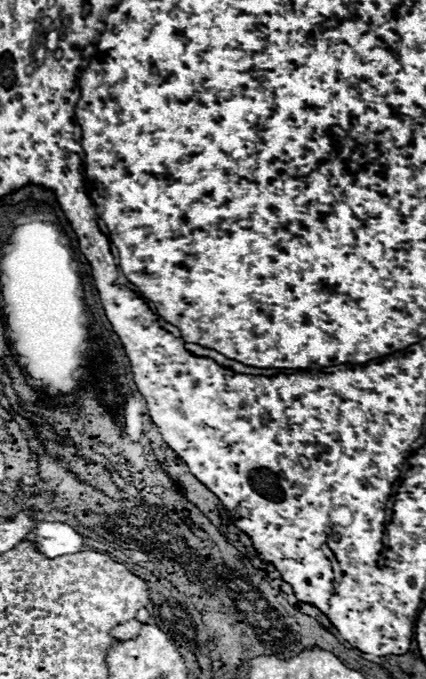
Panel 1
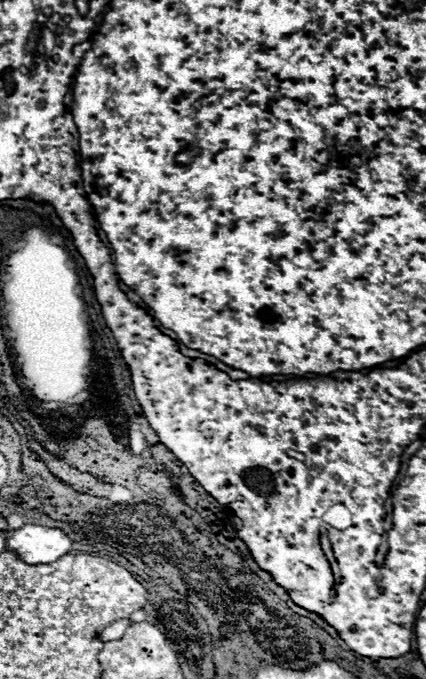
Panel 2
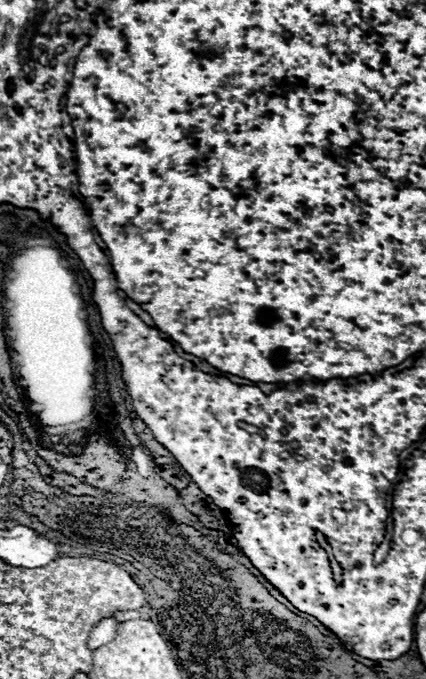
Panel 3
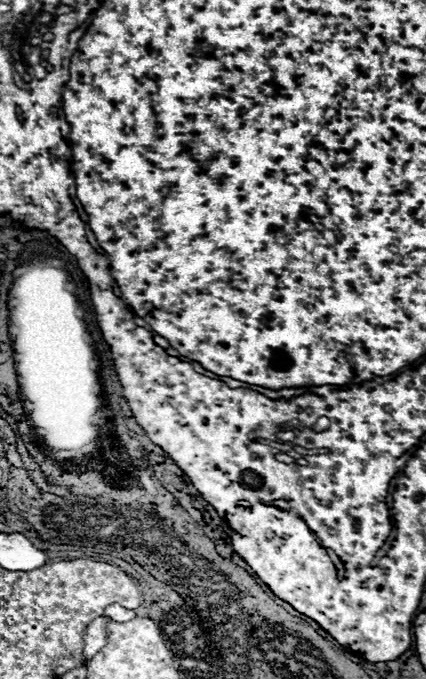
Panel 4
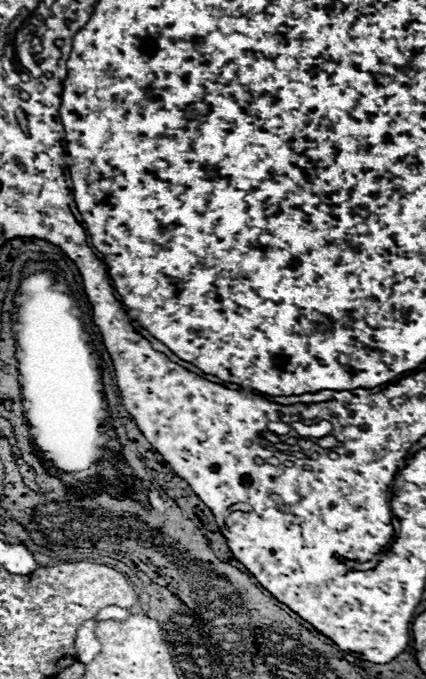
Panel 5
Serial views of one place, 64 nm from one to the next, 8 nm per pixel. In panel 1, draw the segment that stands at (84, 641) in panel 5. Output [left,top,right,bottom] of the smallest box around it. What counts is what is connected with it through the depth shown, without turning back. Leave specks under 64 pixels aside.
[112,620,142,640]

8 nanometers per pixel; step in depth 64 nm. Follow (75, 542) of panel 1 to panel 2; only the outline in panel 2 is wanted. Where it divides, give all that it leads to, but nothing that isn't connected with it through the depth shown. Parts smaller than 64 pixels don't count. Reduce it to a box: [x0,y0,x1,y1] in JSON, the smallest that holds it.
[8,524,72,562]

